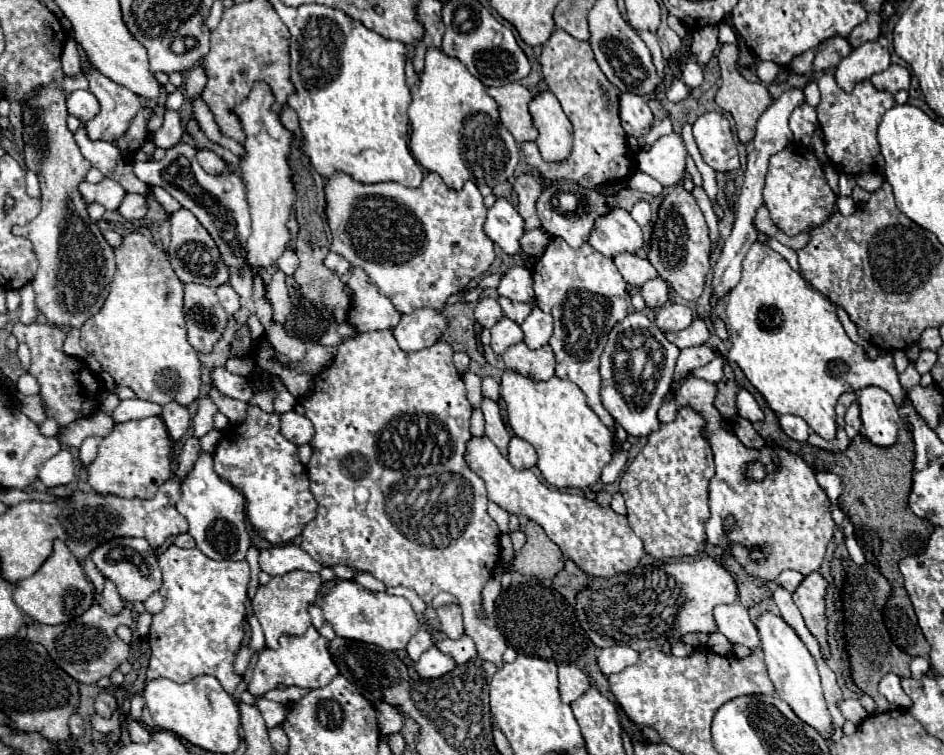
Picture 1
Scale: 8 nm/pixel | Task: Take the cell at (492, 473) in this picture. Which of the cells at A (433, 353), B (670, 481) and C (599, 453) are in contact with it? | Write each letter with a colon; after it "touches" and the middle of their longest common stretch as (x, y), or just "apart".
A: touches (473, 471)
B: touches (635, 533)
C: touches (562, 489)

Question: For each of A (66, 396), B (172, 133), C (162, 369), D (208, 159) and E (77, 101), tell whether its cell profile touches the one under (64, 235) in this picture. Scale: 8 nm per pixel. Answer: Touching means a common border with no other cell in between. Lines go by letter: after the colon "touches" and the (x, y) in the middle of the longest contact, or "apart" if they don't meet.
A: touches (54, 325)
B: apart
C: touches (107, 293)
D: apart
E: touches (66, 105)

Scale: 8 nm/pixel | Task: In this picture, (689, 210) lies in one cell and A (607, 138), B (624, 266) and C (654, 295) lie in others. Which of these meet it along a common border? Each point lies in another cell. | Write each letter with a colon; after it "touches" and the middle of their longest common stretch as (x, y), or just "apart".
A: apart
B: touches (653, 266)
C: touches (665, 282)

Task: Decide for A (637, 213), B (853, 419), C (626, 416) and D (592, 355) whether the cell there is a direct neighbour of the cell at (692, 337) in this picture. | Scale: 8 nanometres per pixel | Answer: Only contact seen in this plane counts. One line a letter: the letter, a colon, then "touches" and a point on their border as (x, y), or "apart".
A: apart
B: apart
C: touches (672, 342)
D: apart

